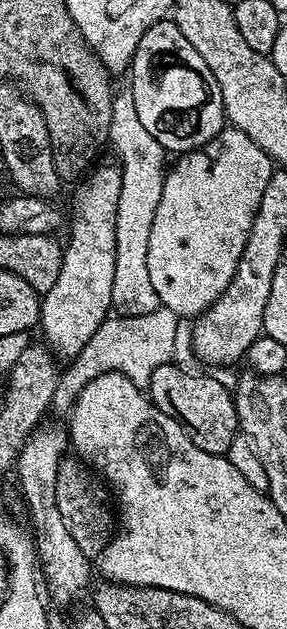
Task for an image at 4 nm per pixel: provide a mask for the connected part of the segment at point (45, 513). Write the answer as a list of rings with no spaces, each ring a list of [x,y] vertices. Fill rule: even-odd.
[[[42,427],[35,429],[27,437],[26,444],[22,446],[22,452],[16,460],[18,487],[22,490],[22,499],[26,502],[27,513],[30,514],[28,531],[34,541],[34,554],[38,556],[44,591],[51,604],[59,603],[62,607],[81,597],[82,590],[90,583],[90,571],[92,575],[92,559],[80,551],[75,538],[63,524],[56,505],[57,470],[67,454],[66,447],[68,451],[68,439],[65,434],[53,435]]]

